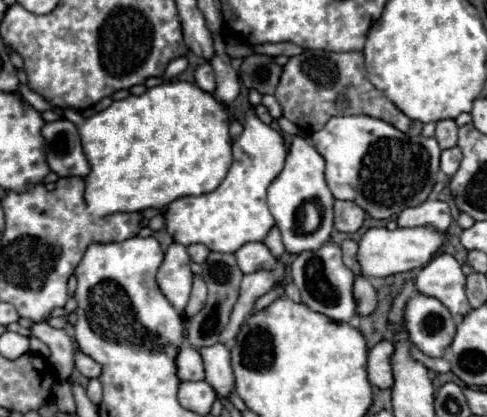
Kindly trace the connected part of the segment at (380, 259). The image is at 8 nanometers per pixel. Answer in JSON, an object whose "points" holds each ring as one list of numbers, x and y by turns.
{"points":[[417,226,417,228,371,228,359,242,359,264,363,276,391,276,399,272,407,272,413,268,423,268,437,254,437,250,447,242,447,234,435,230,433,226]]}

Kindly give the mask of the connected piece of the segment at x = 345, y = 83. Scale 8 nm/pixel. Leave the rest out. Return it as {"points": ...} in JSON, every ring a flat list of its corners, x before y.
{"points":[[305,50,299,56,289,58,283,66,283,76,275,92,283,106,283,116,297,124,301,130,321,130,331,116,371,116,379,118,397,130,419,136,423,124,407,118,391,100,387,100,367,78,363,52,323,52]]}

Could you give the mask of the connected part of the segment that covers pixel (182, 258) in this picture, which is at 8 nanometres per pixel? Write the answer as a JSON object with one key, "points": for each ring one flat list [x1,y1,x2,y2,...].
{"points":[[171,244,165,252,165,260,157,272,157,284,165,298,181,312,189,300,193,272,187,248,181,244]]}

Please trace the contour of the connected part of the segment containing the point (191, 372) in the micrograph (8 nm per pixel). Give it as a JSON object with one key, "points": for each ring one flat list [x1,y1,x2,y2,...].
{"points":[[187,342,177,354,177,374,181,380,205,380,205,368,201,354]]}

